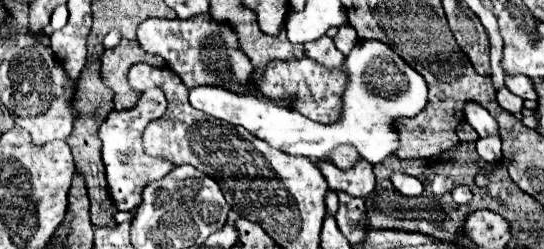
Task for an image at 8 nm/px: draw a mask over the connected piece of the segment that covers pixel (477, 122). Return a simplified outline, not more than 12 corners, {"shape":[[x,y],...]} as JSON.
{"shape":[[480,104],[464,106],[466,122],[480,138],[498,134],[496,120]]}

